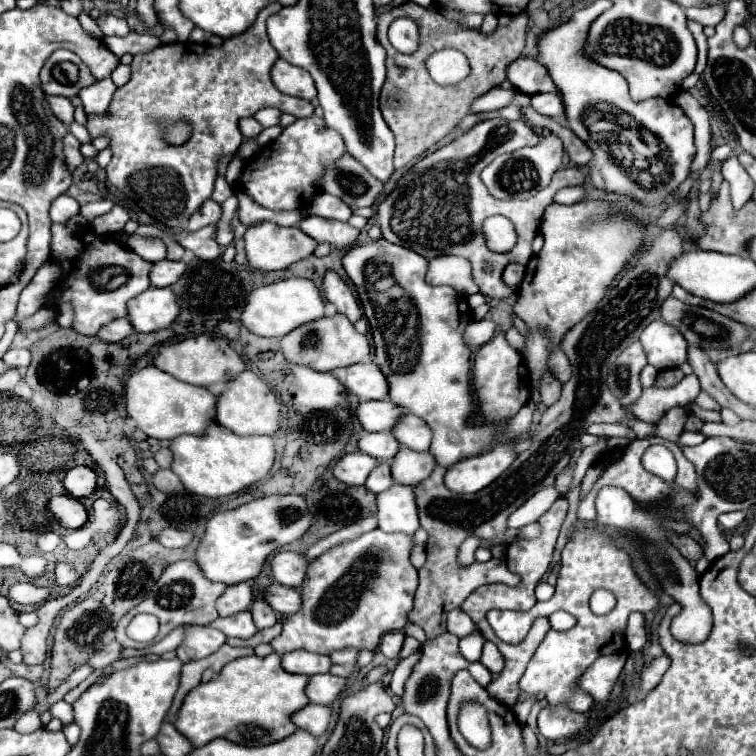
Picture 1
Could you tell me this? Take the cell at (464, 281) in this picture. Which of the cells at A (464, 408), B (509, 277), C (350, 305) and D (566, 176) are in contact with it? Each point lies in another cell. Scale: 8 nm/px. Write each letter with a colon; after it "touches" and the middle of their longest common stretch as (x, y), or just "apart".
A: touches (441, 284)
B: apart
C: apart
D: touches (468, 264)

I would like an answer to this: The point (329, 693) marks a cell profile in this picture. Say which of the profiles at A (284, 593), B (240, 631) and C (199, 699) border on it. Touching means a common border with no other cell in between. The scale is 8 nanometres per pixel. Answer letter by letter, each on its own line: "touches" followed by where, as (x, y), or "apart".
A: apart
B: apart
C: touches (305, 690)

